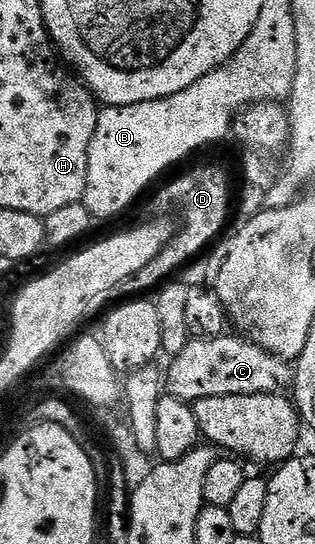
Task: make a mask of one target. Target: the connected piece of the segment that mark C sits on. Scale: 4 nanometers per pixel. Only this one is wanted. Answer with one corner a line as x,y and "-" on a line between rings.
223,334
215,339
191,339
181,354
169,363
170,370
168,374
166,372
164,380
167,393
192,404
208,397
281,395
291,389
295,373
285,361
262,351
251,341
238,336
233,337

